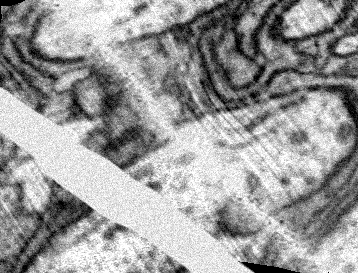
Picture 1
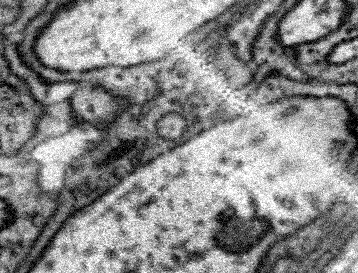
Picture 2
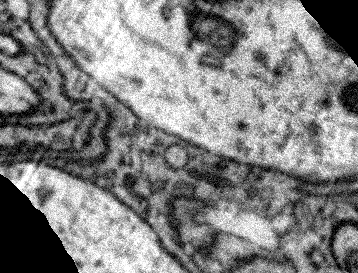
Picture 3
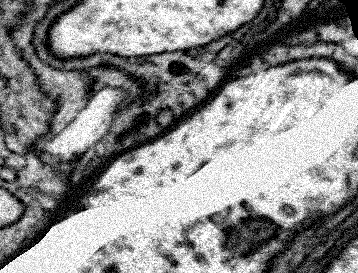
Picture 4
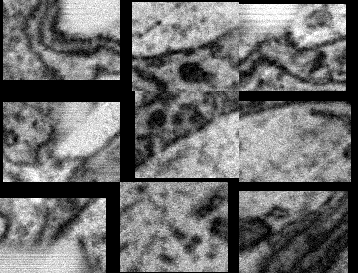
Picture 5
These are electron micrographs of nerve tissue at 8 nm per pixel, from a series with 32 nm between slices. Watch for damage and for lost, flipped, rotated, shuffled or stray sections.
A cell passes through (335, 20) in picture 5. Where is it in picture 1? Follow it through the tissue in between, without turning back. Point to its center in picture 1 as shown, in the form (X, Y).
(315, 12)

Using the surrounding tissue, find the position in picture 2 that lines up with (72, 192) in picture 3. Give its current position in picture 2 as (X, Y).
(192, 14)

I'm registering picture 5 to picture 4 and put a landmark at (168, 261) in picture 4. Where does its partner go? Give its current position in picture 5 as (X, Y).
(160, 258)

